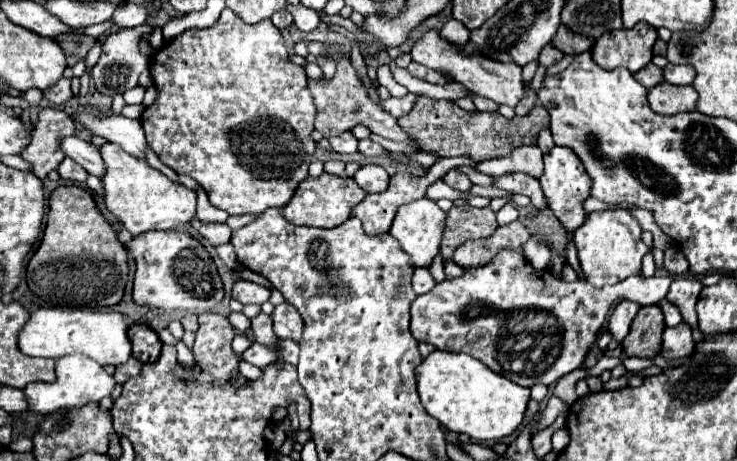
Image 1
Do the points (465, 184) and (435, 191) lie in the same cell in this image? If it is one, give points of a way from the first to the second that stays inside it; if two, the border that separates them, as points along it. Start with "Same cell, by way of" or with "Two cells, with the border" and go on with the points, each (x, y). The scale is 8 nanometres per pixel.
Two cells, with the border (442, 179), (447, 185), (449, 185), (449, 187), (452, 187), (457, 191), (468, 192)

